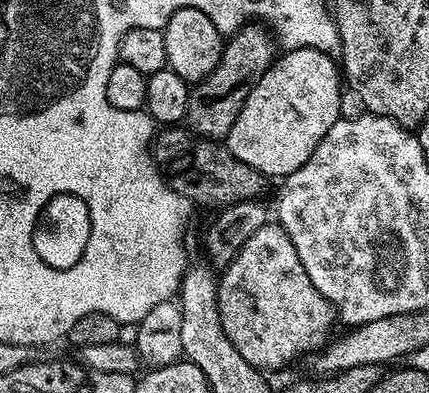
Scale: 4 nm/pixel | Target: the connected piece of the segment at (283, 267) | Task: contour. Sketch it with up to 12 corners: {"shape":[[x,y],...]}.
{"shape":[[278,223],[219,277],[229,343],[260,371],[318,353],[335,308]]}

